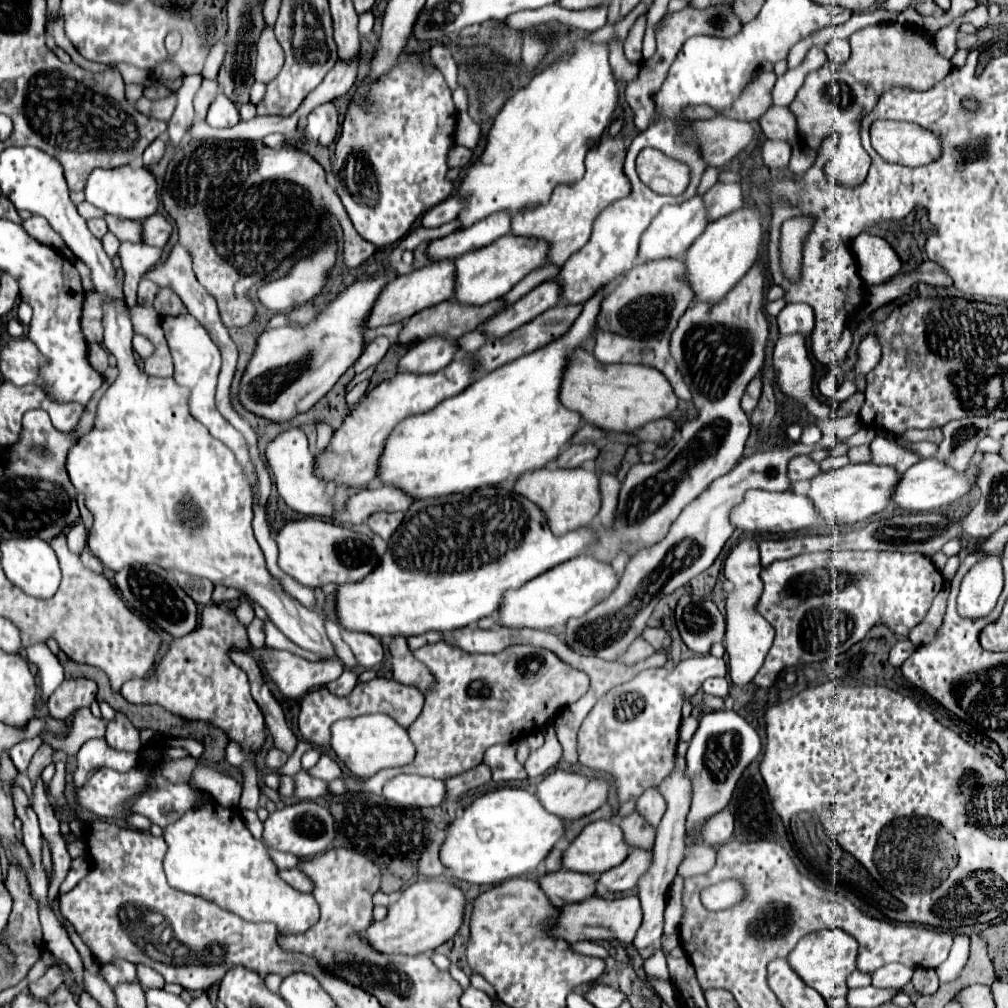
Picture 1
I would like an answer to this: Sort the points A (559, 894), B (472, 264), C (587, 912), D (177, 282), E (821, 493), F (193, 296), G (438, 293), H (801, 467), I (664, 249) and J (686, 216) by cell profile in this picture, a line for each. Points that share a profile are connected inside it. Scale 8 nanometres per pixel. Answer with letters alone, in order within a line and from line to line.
A
B
C
D F
E
G
H
I J

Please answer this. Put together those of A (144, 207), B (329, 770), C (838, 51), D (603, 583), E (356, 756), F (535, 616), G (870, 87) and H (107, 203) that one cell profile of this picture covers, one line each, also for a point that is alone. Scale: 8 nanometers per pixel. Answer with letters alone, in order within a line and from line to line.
A H
B
C
D F
E
G

